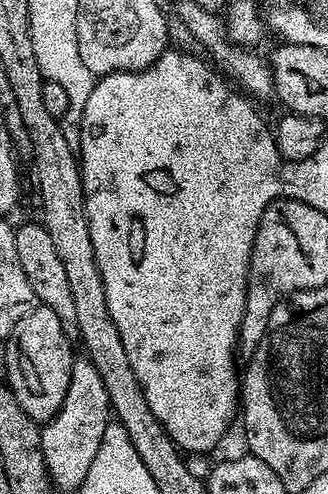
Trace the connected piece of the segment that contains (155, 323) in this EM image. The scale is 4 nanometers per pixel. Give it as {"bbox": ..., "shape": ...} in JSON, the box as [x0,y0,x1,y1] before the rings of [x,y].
{"bbox":[79,50,289,453],"shape":[[[165,50],[147,69],[103,75],[94,82],[91,97],[87,97],[87,109],[83,109],[79,166],[81,184],[85,190],[85,212],[89,218],[91,245],[95,249],[95,261],[103,277],[107,309],[111,309],[111,317],[119,329],[119,337],[123,337],[123,349],[127,349],[131,369],[135,369],[141,391],[147,397],[147,405],[151,405],[151,413],[155,413],[155,417],[178,448],[182,452],[190,453],[189,451],[211,450],[224,437],[225,430],[233,423],[233,418],[236,415],[238,418],[239,367],[237,371],[233,364],[233,351],[235,355],[239,347],[241,318],[245,312],[245,289],[249,278],[249,259],[253,256],[257,226],[267,205],[275,202],[277,193],[287,191],[283,189],[283,183],[289,183],[289,163],[277,154],[277,140],[270,124],[268,127],[261,120],[260,113],[252,107],[254,104],[240,90],[230,86],[208,62],[205,64],[203,60],[196,59],[185,51],[173,50]]]}

